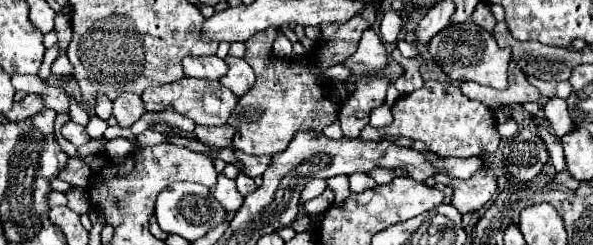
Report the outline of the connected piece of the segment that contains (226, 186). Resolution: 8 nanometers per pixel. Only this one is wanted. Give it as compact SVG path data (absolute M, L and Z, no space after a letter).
M224 173L218 175L218 181L216 181L216 185L210 189L210 193L212 193L212 197L216 197L216 199L224 205L224 209L228 209L228 211L240 209L240 205L242 205L242 201L244 201L244 197L242 197L242 195L238 193L238 189L236 189L234 179L228 179Z

